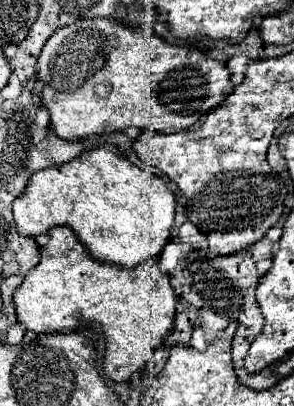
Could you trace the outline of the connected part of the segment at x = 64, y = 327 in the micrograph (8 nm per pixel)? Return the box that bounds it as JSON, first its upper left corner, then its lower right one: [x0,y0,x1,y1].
[13,225,177,381]

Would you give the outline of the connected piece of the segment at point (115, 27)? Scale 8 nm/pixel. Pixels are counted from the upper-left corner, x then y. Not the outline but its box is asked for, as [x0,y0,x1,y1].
[39,17,233,141]

